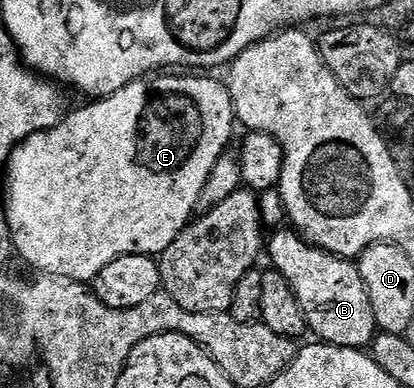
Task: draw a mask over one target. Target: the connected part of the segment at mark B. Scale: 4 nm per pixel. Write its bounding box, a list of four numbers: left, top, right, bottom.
[266,230,378,350]

